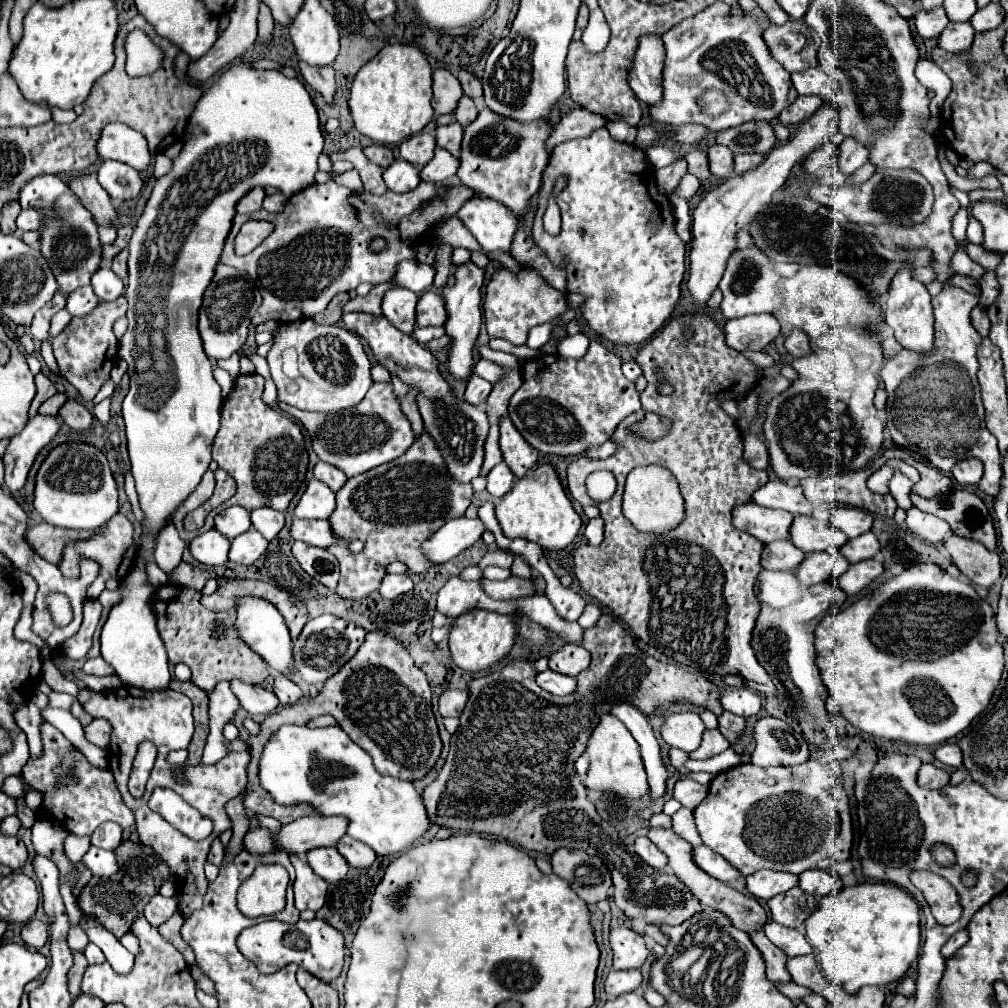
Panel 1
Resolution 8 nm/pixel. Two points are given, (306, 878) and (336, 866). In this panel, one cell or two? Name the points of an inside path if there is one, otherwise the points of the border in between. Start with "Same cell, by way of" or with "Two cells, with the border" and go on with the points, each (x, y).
Two cells, with the border (305, 856), (306, 861), (309, 863), (309, 866), (315, 871), (315, 874), (321, 876), (321, 878), (323, 878), (325, 882), (328, 882), (328, 885)

